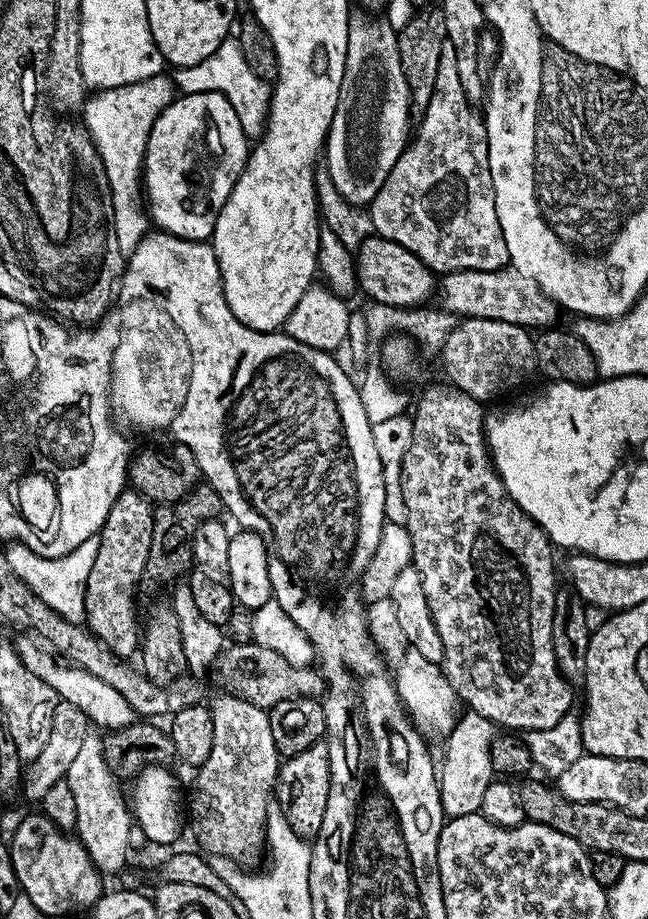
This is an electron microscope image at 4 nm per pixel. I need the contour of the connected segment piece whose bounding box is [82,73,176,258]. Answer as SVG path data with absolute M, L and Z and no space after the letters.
M156 73L148 79L127 86L99 89L85 101L82 109L82 123L90 133L106 170L111 188L115 238L119 252L125 258L132 256L144 235L142 175L146 142L158 114L175 98L176 87L173 79L165 73Z

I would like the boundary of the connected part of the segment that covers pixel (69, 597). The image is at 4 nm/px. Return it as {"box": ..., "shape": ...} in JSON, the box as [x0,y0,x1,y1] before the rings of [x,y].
{"box":[6,535,100,624],"shape":[[[99,535],[91,536],[75,547],[68,555],[58,559],[48,559],[34,554],[24,544],[13,543],[6,550],[8,568],[16,577],[21,578],[38,598],[45,602],[59,616],[75,624],[83,623],[85,616],[85,586],[90,576],[90,569],[94,566],[95,555],[100,545]]]}

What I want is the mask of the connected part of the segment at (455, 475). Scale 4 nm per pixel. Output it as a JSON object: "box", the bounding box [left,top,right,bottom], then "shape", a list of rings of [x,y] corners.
{"box":[400,388,572,733],"shape":[[[428,388],[420,396],[416,404],[416,413],[411,413],[413,422],[413,440],[405,452],[401,462],[400,491],[405,498],[406,514],[408,515],[407,530],[412,543],[411,567],[418,570],[422,578],[422,590],[426,590],[426,602],[430,606],[430,614],[434,618],[434,626],[438,626],[438,636],[442,638],[444,659],[442,669],[450,686],[454,688],[459,699],[473,712],[491,720],[494,725],[505,724],[505,729],[519,730],[521,733],[546,730],[554,727],[556,723],[572,708],[572,692],[567,680],[560,675],[554,646],[552,645],[552,623],[554,622],[554,606],[556,605],[556,572],[552,569],[552,552],[554,545],[548,535],[523,512],[508,496],[500,475],[492,466],[492,457],[486,443],[484,422],[486,412],[483,412],[481,401],[473,396],[467,396],[457,388]]]}

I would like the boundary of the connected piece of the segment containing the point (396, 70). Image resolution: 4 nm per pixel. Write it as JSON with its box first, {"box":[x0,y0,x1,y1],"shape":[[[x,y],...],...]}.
{"box":[326,11,410,206],"shape":[[[353,11],[348,17],[346,66],[342,74],[338,106],[334,110],[334,118],[326,141],[326,160],[328,156],[326,167],[338,194],[342,194],[346,202],[357,206],[368,206],[375,201],[382,186],[388,181],[390,170],[394,170],[398,158],[409,143],[410,105],[406,74],[402,70],[400,37],[397,29],[395,27],[392,29],[384,20],[375,20],[372,17],[375,15],[360,12]]]}

